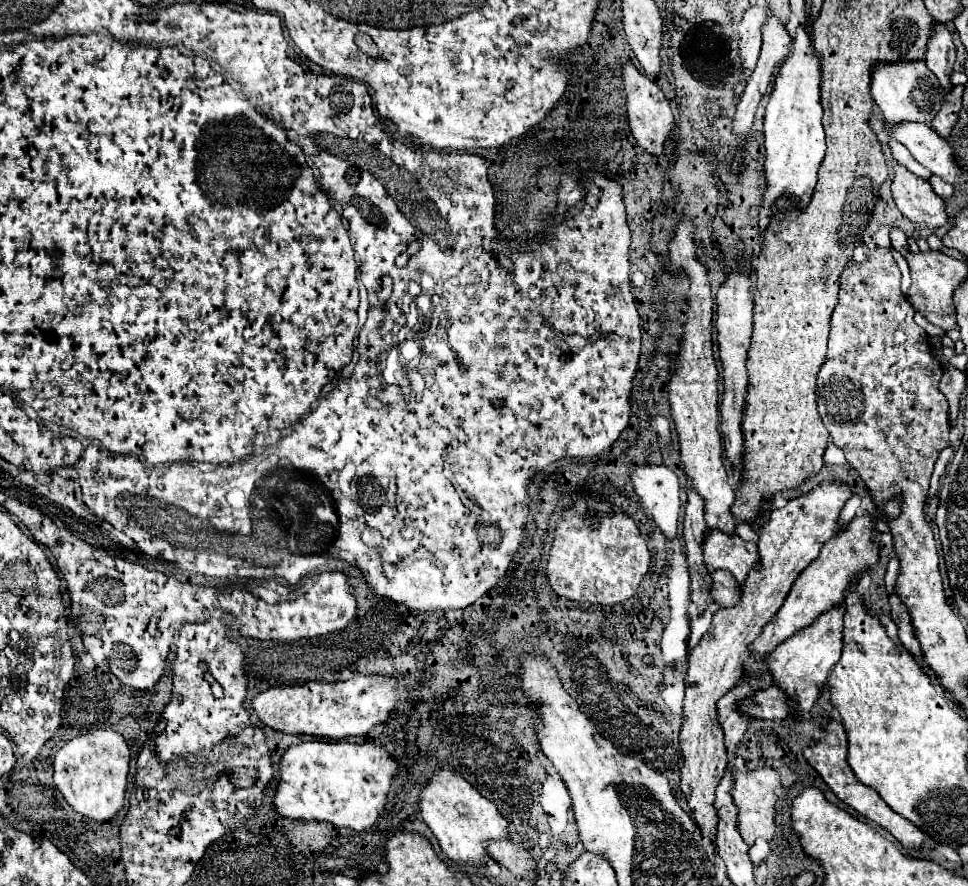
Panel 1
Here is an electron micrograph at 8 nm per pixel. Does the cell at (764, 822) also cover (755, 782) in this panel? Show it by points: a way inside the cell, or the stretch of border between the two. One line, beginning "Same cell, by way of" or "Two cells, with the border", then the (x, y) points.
Same cell, by way of (760, 802)

